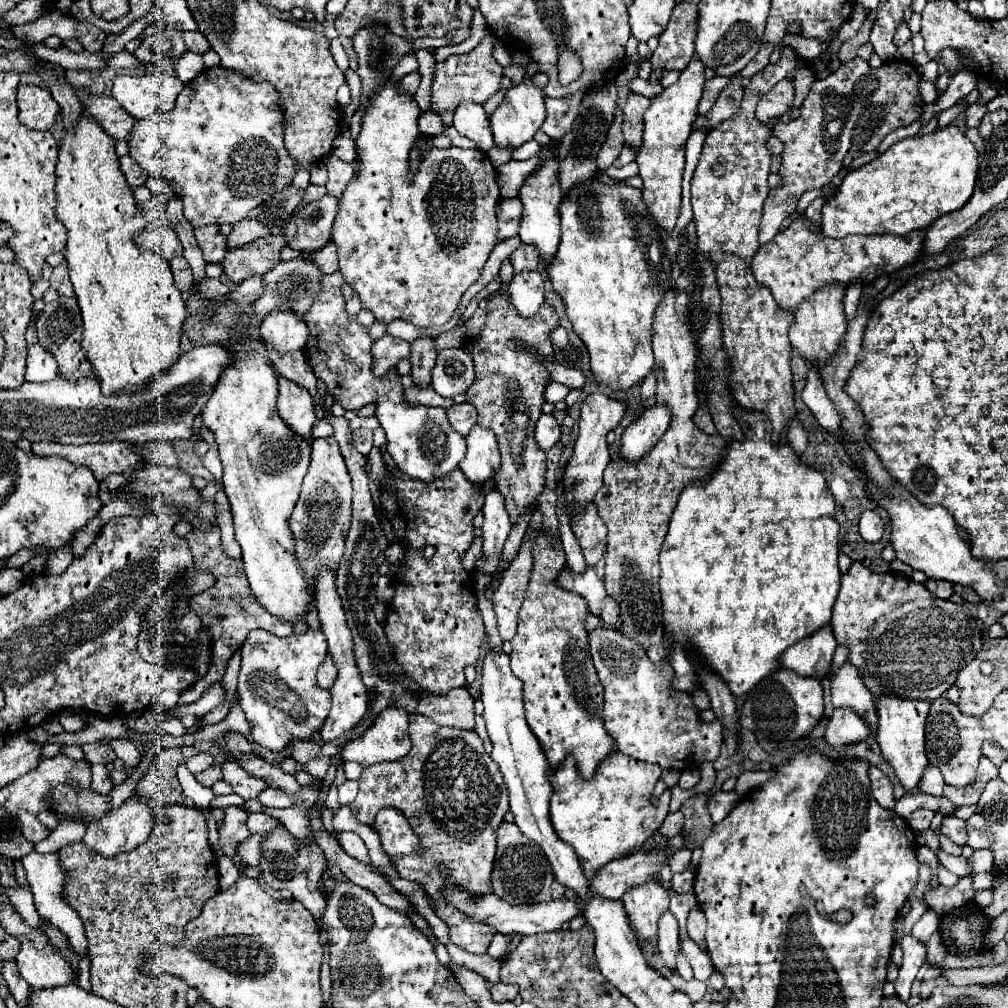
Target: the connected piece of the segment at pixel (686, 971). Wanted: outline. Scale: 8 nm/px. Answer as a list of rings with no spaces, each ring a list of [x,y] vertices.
[[[679,951],[677,956],[677,972],[679,972],[679,976],[681,976],[683,980],[687,980],[687,982],[689,982],[689,980],[693,980],[693,974],[691,974],[691,966],[689,966],[689,962],[687,962],[683,951]]]

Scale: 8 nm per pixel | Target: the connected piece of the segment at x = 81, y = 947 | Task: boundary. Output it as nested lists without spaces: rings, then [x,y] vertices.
[[[31,852],[27,856],[23,856],[23,868],[27,872],[27,880],[35,898],[35,908],[39,912],[39,916],[43,916],[47,922],[51,922],[57,930],[61,930],[67,940],[69,946],[79,952],[79,954],[87,954],[87,938],[85,938],[85,930],[83,930],[83,920],[79,920],[79,914],[65,902],[65,894],[61,894],[61,890],[65,890],[65,882],[67,882],[67,872],[61,866],[59,860],[59,852],[51,852],[51,854],[37,854]]]

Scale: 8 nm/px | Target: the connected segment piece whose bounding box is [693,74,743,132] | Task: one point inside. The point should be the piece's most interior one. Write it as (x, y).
(727, 105)

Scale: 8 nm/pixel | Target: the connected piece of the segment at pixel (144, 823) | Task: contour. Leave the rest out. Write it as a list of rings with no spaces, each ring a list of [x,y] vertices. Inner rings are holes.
[[[129,798],[119,810],[113,810],[113,812],[107,812],[101,820],[97,822],[89,822],[87,826],[87,834],[85,838],[81,840],[91,852],[95,854],[101,854],[103,858],[113,858],[117,854],[123,854],[123,852],[129,852],[129,850],[135,850],[139,844],[143,844],[151,832],[151,824],[153,824],[153,816],[151,816],[151,810],[147,806],[145,800],[135,800],[135,798]]]

